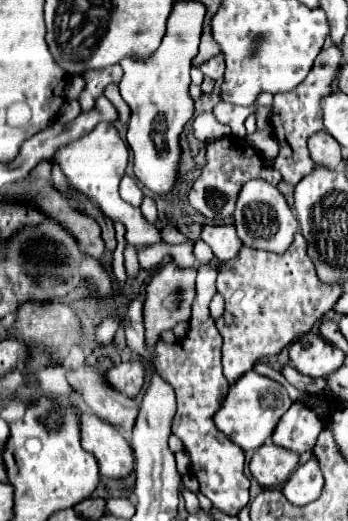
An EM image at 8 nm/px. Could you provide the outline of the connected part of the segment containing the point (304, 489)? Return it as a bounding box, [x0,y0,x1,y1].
[282,457,324,505]

